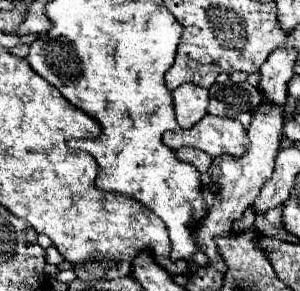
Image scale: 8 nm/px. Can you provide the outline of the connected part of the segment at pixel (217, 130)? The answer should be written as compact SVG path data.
M214 115L202 117L202 121L192 129L166 131L162 139L164 145L170 149L194 147L206 151L210 157L218 157L224 153L232 157L242 157L250 149L248 133L240 121Z

